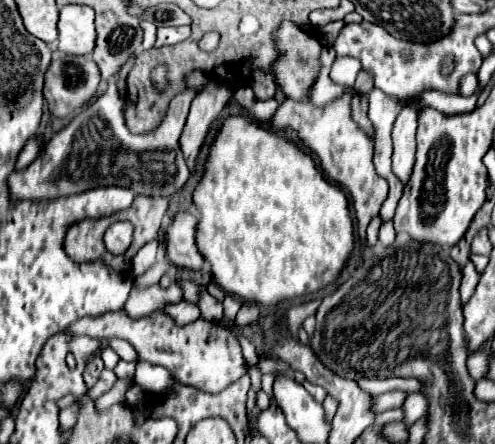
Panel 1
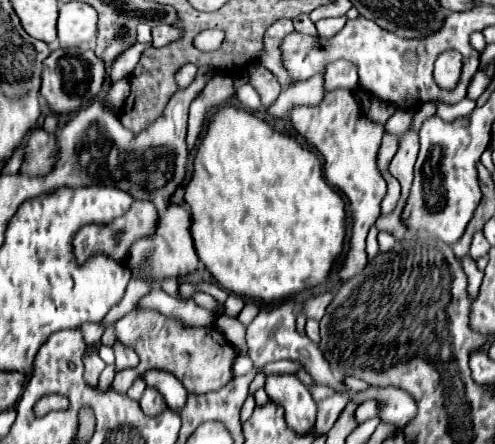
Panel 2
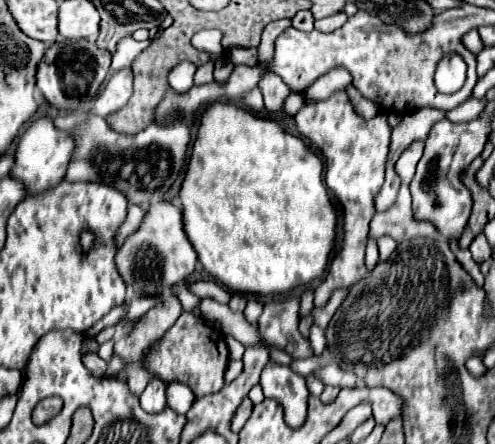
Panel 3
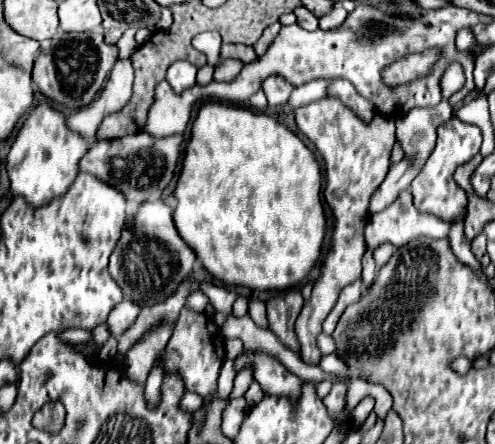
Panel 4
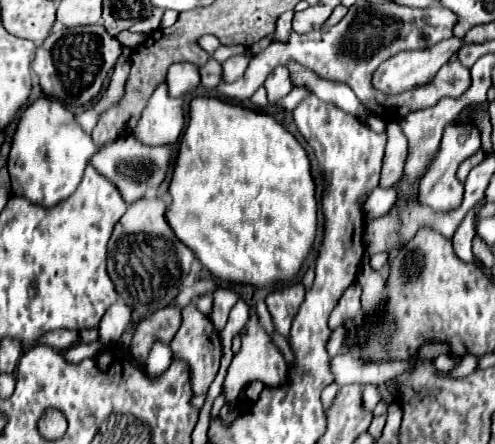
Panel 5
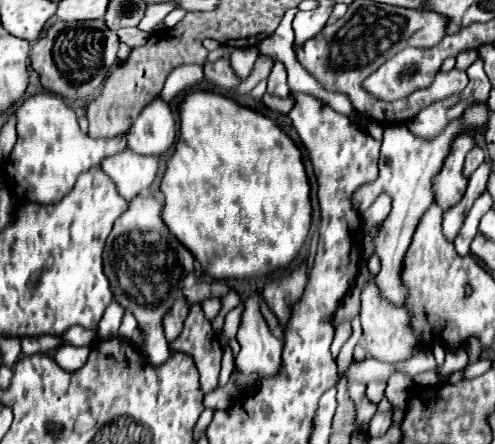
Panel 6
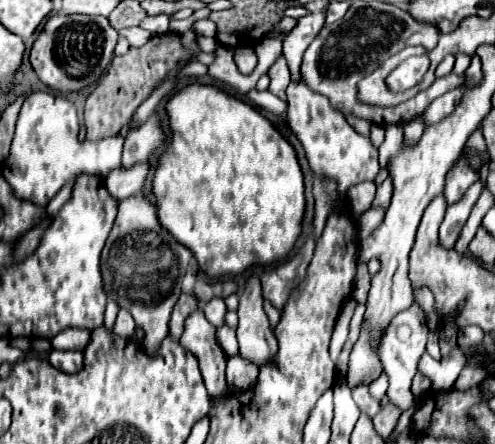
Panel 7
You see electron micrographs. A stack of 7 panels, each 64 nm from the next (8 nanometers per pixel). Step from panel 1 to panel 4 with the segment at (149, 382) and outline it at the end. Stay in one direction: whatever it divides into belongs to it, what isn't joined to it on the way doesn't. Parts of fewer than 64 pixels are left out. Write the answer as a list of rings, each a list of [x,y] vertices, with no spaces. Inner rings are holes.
[[[184,390],[184,394],[182,394],[182,398],[180,398],[180,410],[186,410],[186,412],[194,412],[196,408],[200,408],[200,404],[202,404],[202,398],[200,396],[196,396],[196,394],[192,394],[192,392],[188,392],[188,390]]]

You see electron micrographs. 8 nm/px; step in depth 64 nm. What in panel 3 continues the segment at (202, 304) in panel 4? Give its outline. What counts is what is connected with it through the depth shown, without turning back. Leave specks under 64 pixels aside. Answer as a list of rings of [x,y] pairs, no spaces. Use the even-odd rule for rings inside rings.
[[[172,288],[172,294],[180,300],[180,304],[182,304],[182,308],[184,308],[186,312],[192,310],[192,308],[196,308],[198,302],[200,302],[200,298],[196,298],[194,294],[190,294],[190,292],[184,290],[184,288]]]

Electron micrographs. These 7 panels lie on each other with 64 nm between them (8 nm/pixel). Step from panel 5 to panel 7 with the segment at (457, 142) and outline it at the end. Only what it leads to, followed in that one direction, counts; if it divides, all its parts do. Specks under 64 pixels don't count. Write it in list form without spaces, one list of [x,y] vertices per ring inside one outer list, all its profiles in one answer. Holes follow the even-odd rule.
[[[461,154],[460,158],[452,164],[452,168],[448,170],[448,180],[444,186],[446,202],[458,202],[464,196],[464,192],[476,182],[476,176],[478,176],[478,172],[468,168],[466,160]]]

